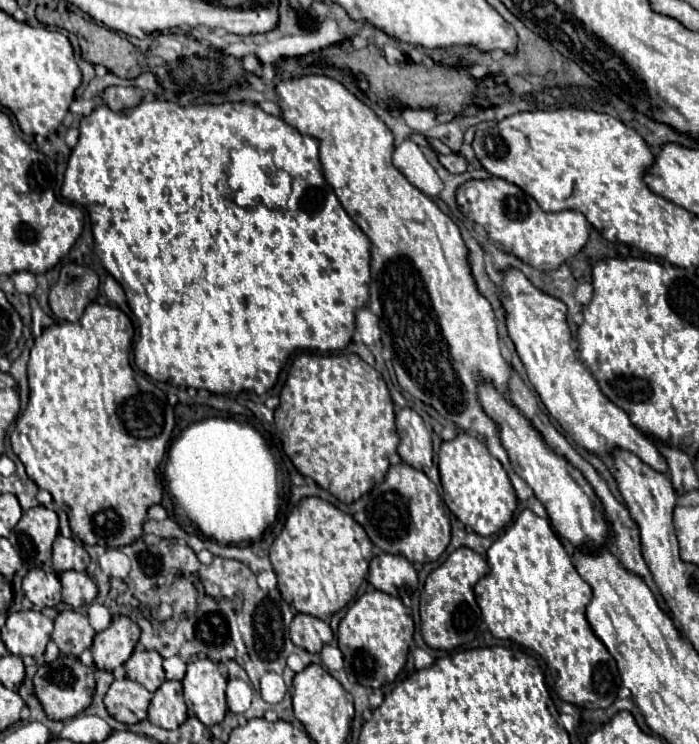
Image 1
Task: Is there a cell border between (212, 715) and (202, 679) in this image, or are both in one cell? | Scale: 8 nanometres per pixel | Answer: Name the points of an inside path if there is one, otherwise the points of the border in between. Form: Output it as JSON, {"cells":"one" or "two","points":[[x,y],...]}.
{"cells":"one","points":[[215,711]]}

